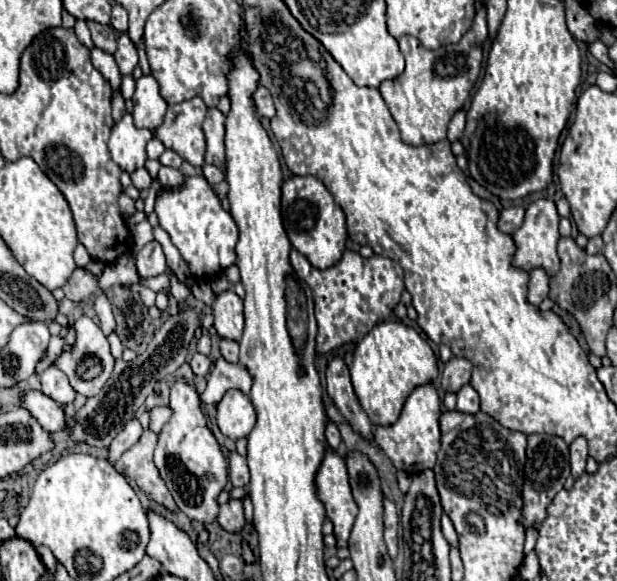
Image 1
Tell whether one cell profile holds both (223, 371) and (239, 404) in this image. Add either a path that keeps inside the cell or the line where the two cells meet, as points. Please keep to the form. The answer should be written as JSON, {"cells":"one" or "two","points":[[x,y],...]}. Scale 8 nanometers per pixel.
{"cells":"two","points":[[217,405],[224,398],[224,395],[230,389],[237,389],[238,391],[247,394]]}

